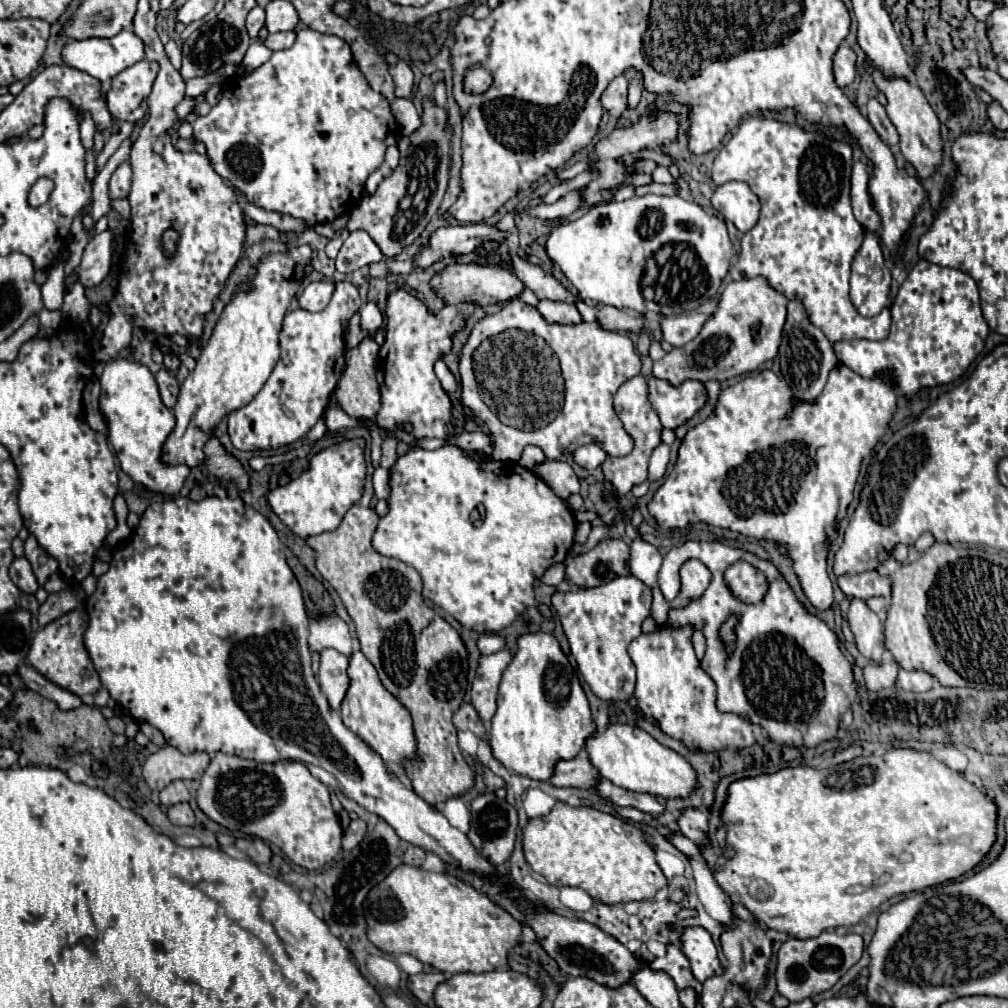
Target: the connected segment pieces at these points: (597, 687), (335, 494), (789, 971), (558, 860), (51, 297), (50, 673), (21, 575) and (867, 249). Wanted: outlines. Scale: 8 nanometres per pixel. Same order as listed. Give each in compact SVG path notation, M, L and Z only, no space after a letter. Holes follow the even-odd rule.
M634 575L616 577L592 589L556 591L552 595L552 607L560 617L578 669L596 697L604 701L628 701L632 697L636 671L626 649L642 633L642 621L650 615L650 605L650 587Z
M346 439L312 455L308 471L304 471L300 477L292 479L286 485L272 489L268 493L268 503L292 533L306 539L310 535L334 531L340 525L346 509L360 501L364 491L364 479L364 439Z
M822 931L818 937L812 939L786 939L778 949L778 963L776 963L776 989L784 995L790 1003L802 1001L816 993L830 989L858 959L862 957L862 937L860 935L836 935L832 931Z
M556 801L556 805L548 815L530 819L522 833L524 833L524 841L522 841L524 857L536 873L540 873L550 885L582 887L582 891L586 891L598 903L618 905L628 901L652 899L668 883L668 879L664 877L662 869L654 859L654 849L646 845L644 833L638 827L610 813L602 813L592 807L570 807L568 803Z
M56 263L50 269L50 275L46 279L46 283L42 285L42 299L44 299L44 307L48 311L58 311L62 307L62 299L64 299L64 267L60 263Z
M84 609L72 611L64 617L58 617L52 623L48 623L34 635L34 639L30 643L28 665L34 667L40 675L50 679L52 683L56 683L58 687L62 687L74 695L96 693L100 689L100 679L98 679L98 673L88 657L88 651L84 649L86 627L88 627L88 613ZM70 621L72 621L72 627L70 627Z
M16 557L14 563L10 565L10 577L18 589L24 593L34 593L38 589L38 581L32 573L32 567L26 557Z
M868 231L852 259L850 277L850 297L860 315L874 317L888 305L890 281L890 269L884 261L878 235Z

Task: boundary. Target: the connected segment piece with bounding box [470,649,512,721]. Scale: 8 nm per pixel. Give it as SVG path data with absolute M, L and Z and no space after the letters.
M500 649L492 655L480 655L476 679L472 683L472 705L484 721L490 721L496 713L496 693L502 679L504 669L512 661L512 653L508 649Z

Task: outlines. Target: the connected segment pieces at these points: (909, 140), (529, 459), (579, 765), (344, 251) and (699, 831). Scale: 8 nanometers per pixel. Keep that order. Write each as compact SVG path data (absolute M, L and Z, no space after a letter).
M870 61L866 65L868 65L878 89L888 97L886 111L900 135L900 153L916 169L920 179L932 177L936 173L936 169L940 167L942 155L944 155L944 145L942 145L942 137L940 137L940 121L938 121L934 109L928 105L926 97L922 95L918 85L908 83L906 79L886 79L872 67Z
M528 445L522 453L522 459L520 459L520 465L526 467L526 469L532 469L532 465L536 463L542 463L546 457L544 457L544 451L536 445Z
M580 751L574 759L558 761L554 767L552 777L548 783L554 787L578 787L578 789L590 789L598 781L596 767L588 761L588 755Z
M354 231L348 233L348 237L340 247L340 253L336 257L336 269L340 273L352 273L380 259L382 259L380 247L370 239L370 235L364 231Z
M684 807L678 817L680 833L692 839L696 845L708 843L708 817L698 807Z

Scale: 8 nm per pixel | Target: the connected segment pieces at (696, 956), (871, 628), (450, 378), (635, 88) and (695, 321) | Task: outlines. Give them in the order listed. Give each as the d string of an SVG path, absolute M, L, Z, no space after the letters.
M686 927L680 935L680 949L692 965L694 977L704 983L708 977L720 975L724 969L718 959L716 945L710 933L702 927Z
M854 597L850 599L846 619L854 633L858 651L874 663L880 663L880 657L884 653L884 627L880 617L868 609L864 599Z
M440 358L434 365L436 376L438 377L443 389L452 393L457 390L457 381L446 364L443 364L443 360Z
M634 79L630 85L628 85L628 107L634 109L640 101L640 93L642 93L643 86L640 85L638 79Z
M692 311L692 313L684 313L676 317L660 317L658 323L662 329L664 341L668 341L672 347L682 347L700 333L708 317L710 317L708 313Z

